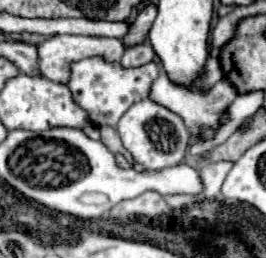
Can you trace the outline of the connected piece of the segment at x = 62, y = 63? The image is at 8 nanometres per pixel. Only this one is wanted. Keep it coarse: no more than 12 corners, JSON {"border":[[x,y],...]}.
{"border":[[54,35],[38,45],[46,79],[66,83],[72,61],[120,61],[122,39]]}

